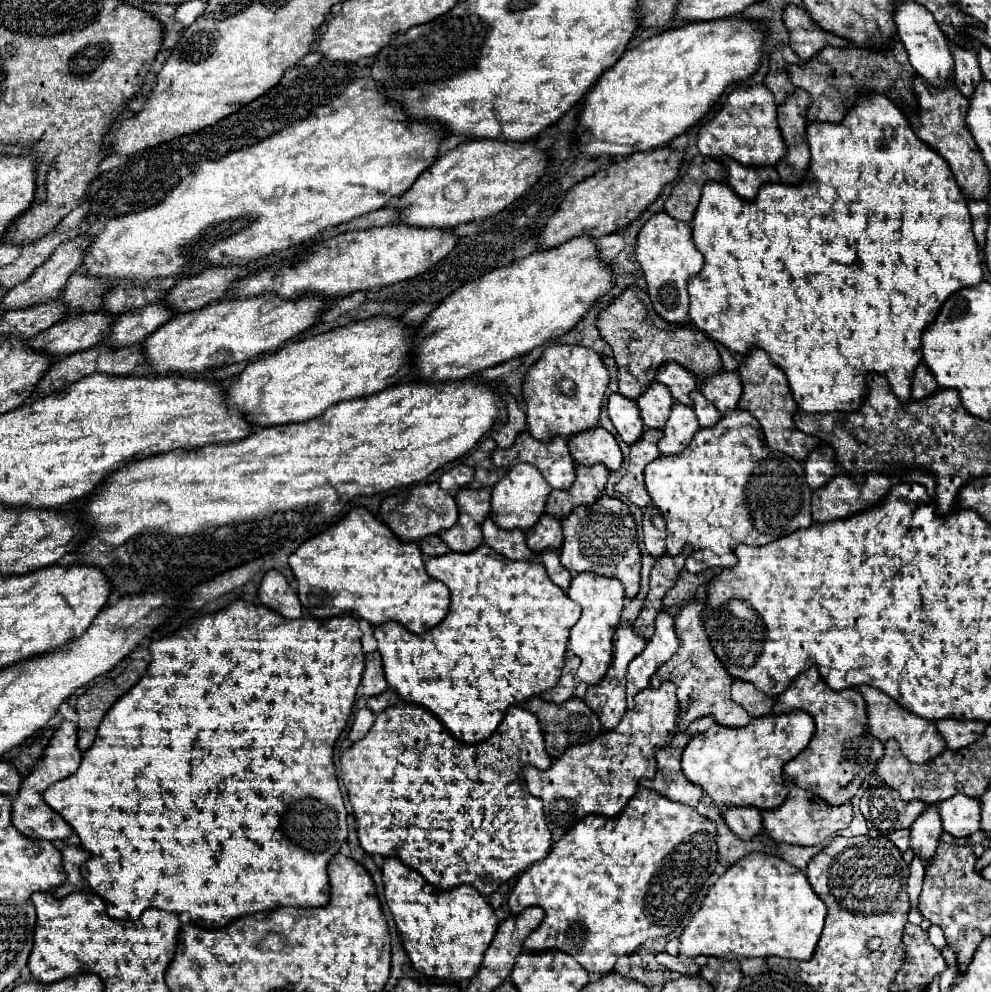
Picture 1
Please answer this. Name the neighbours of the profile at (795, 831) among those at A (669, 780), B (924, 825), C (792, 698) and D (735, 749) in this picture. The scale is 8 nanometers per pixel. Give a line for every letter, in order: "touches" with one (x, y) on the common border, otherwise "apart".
A: apart
B: apart
C: touches (822, 798)
D: touches (776, 807)

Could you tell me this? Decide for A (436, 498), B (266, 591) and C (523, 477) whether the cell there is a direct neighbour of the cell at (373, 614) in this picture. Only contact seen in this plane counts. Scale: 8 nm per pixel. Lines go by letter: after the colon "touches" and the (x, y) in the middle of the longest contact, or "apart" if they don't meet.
A: touches (393, 532)
B: touches (299, 601)
C: apart

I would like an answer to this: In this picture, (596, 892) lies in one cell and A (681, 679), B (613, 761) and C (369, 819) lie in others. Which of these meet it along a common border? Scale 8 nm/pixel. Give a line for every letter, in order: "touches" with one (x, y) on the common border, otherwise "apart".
A: apart
B: touches (599, 814)
C: touches (536, 861)

